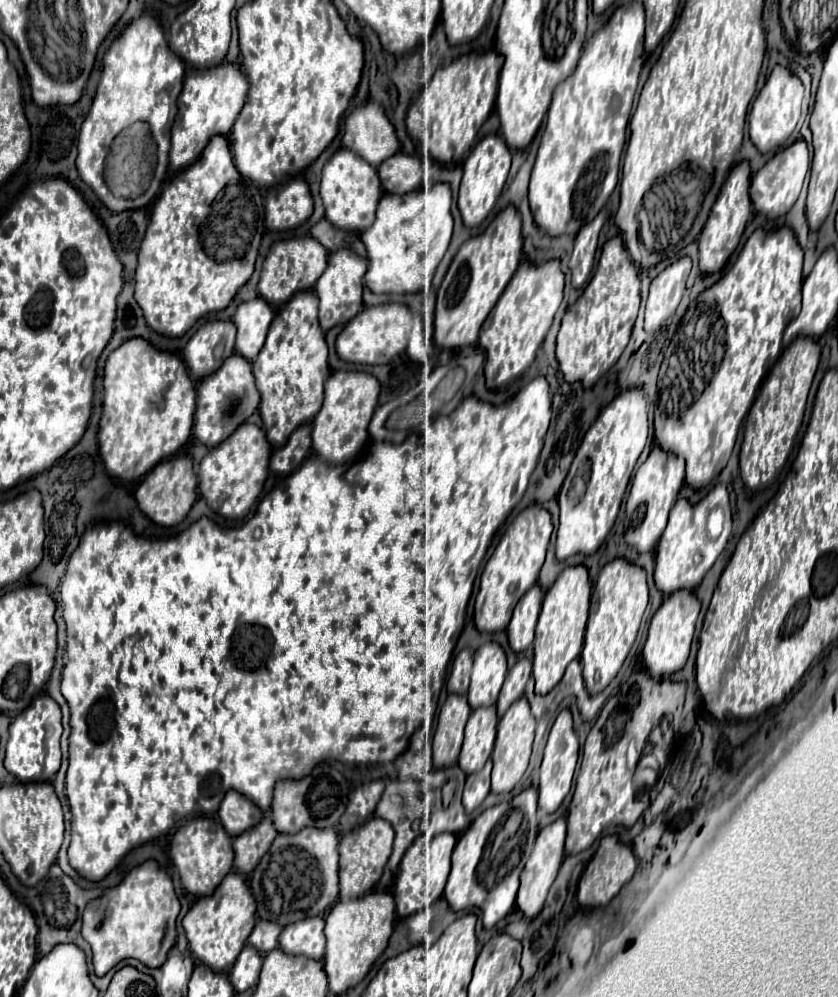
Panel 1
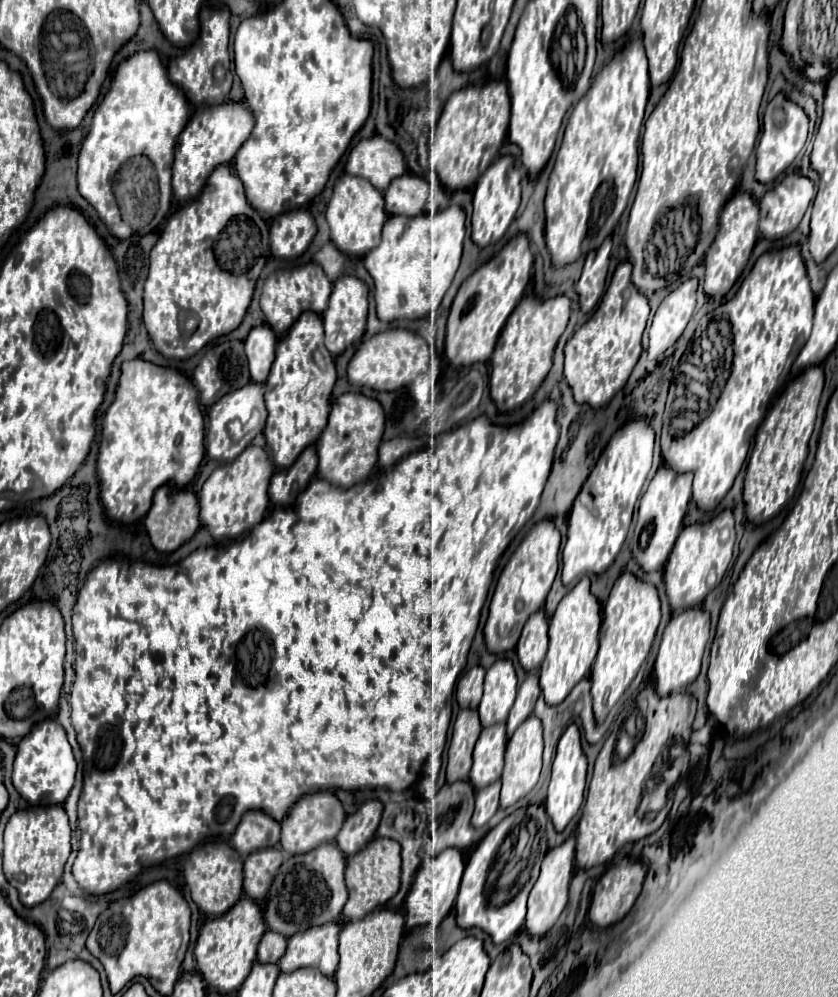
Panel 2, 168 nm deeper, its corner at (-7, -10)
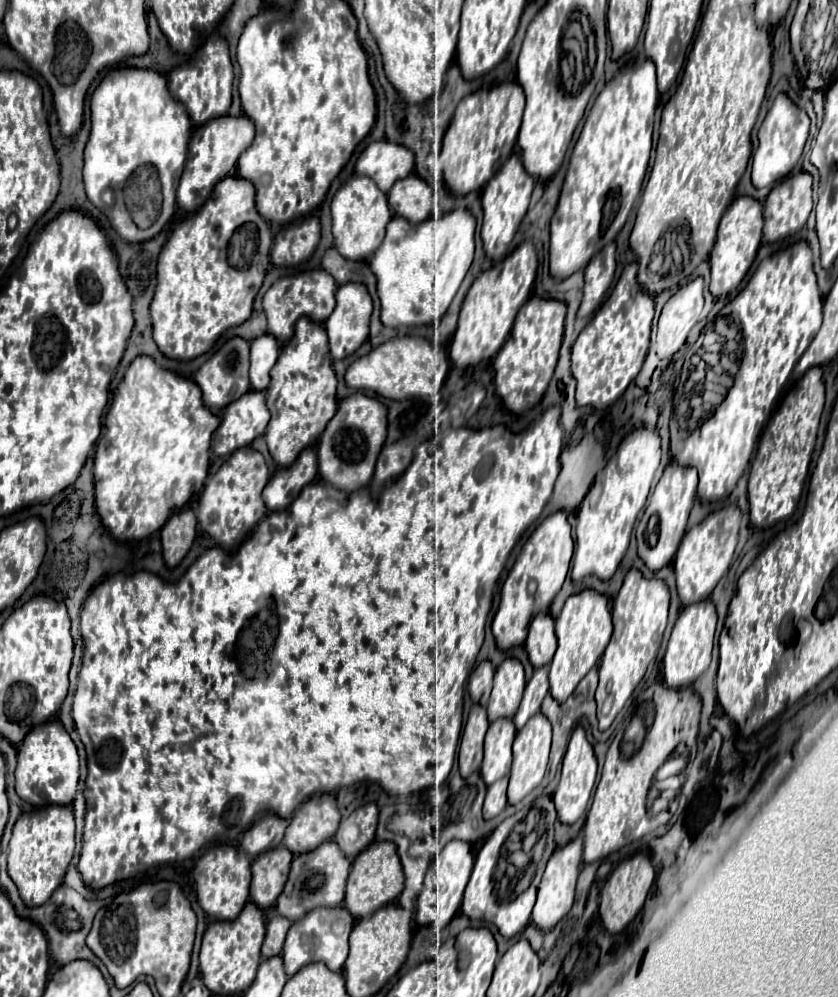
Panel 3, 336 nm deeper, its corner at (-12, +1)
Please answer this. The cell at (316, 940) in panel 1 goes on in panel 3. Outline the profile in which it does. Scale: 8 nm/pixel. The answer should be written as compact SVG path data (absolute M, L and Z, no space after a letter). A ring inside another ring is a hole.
M319 907L307 913L307 917L295 921L287 933L285 947L283 947L283 963L285 963L285 973L293 977L301 967L321 961L325 963L331 971L341 971L345 959L347 959L347 939L353 929L355 919L345 907Z

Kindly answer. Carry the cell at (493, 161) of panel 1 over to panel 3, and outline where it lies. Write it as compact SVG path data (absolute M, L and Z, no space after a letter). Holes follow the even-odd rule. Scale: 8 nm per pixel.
M511 155L507 159L507 163L501 167L501 171L481 191L481 205L483 205L483 213L485 213L483 227L481 227L481 239L483 239L483 247L485 247L485 253L489 259L501 261L507 257L507 247L513 241L513 237L521 225L521 219L527 213L533 187L535 187L535 179L527 175L521 159L517 155Z

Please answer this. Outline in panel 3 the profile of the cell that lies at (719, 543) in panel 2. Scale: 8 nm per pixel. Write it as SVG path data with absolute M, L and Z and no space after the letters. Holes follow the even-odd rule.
M735 505L723 507L721 511L711 513L705 521L691 527L689 533L685 533L679 551L673 559L675 575L677 575L677 591L683 605L693 605L703 599L709 599L719 579L727 573L733 551L737 545L737 531L739 531L742 514Z

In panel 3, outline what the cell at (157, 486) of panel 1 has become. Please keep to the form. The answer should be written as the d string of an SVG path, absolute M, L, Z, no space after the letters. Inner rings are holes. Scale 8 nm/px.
M191 509L175 511L173 517L161 529L163 559L169 569L177 567L193 545L197 535L197 519Z

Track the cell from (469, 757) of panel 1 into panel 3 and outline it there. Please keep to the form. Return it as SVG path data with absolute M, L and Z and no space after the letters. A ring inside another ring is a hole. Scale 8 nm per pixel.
M497 719L489 725L485 737L485 759L481 765L481 777L487 785L509 775L511 769L511 745L515 739L515 725L511 719Z

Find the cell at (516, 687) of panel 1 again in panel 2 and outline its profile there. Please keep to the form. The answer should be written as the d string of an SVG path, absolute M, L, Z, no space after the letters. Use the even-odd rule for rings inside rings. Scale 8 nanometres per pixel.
M530 672L528 678L520 684L518 688L518 696L516 696L516 702L510 710L510 716L508 716L508 722L506 722L506 728L508 728L508 736L512 736L512 732L532 714L534 710L534 704L536 704L536 698L540 694L540 684L538 684L538 674L536 672Z

